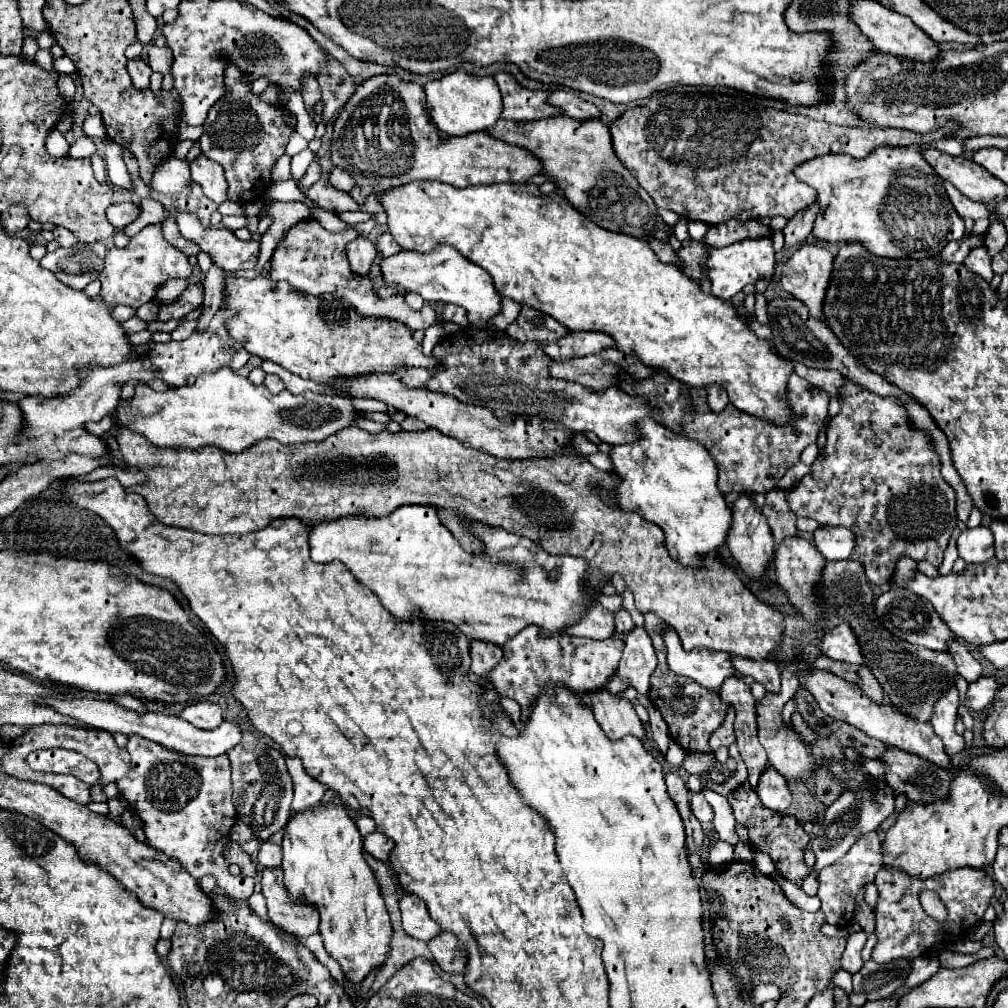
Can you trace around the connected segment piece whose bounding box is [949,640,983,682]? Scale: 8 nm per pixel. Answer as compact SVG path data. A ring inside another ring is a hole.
M955 640L953 646L949 646L949 650L955 654L955 662L957 662L959 674L961 674L967 682L973 682L973 680L977 680L979 676L983 676L983 668L981 668L979 660L969 652L967 646L963 646L961 640Z

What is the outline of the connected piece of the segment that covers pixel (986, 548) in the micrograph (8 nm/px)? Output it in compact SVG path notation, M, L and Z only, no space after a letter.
M987 526L963 530L957 538L957 550L959 550L959 556L969 564L987 562L989 558L995 556L991 530Z

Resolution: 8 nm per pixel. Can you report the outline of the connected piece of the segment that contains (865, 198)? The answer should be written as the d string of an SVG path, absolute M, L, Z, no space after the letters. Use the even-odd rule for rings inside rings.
M941 138L935 142L929 142L925 146L877 146L873 152L869 152L867 158L855 160L841 154L825 154L821 158L811 158L803 162L801 166L795 166L793 174L817 190L817 204L819 214L815 218L813 236L817 240L827 242L859 242L863 244L871 254L879 258L913 258L923 260L931 258L945 246L945 242L959 240L965 232L963 220L955 214L953 204L947 198L947 192L943 188L943 180L937 172L925 162L921 150L923 148L937 148L945 152L953 152L955 156L963 154L963 140L959 138Z

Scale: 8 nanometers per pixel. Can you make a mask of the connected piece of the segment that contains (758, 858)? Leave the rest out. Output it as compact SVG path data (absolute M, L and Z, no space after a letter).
M759 850L753 852L753 864L763 872L763 874L773 874L773 862L769 858L769 854L763 854Z

